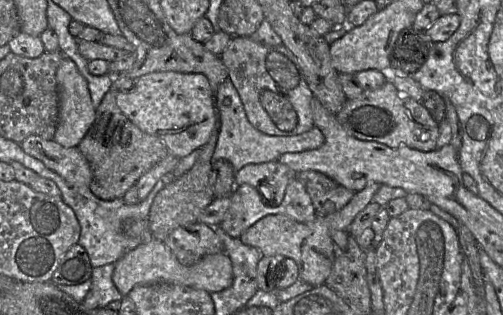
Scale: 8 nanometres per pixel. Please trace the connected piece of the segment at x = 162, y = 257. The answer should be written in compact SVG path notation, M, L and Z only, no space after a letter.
M149 239L128 251L115 262L112 281L118 291L127 296L134 286L168 283L188 286L206 292L217 292L228 288L234 279L232 264L224 253L206 255L193 265L181 264L163 241Z

